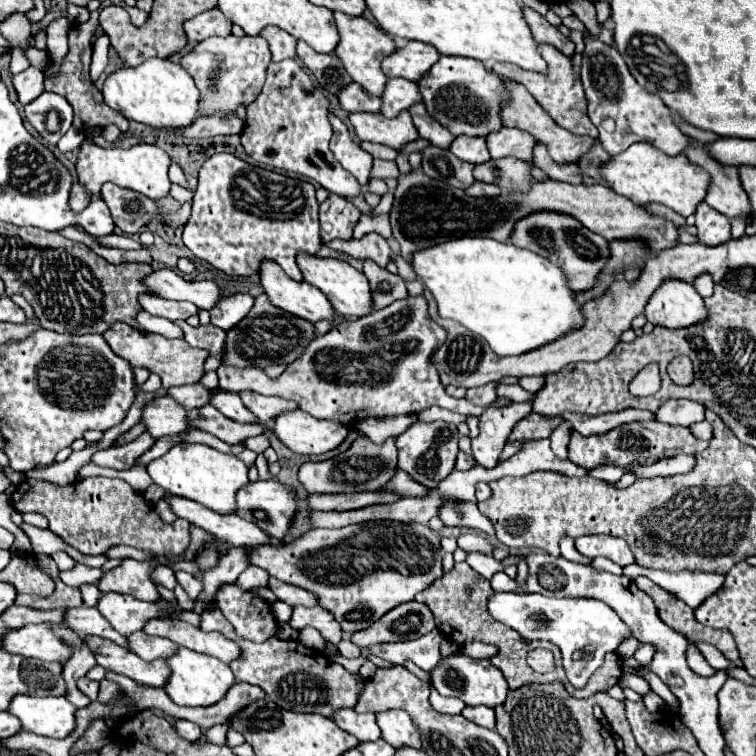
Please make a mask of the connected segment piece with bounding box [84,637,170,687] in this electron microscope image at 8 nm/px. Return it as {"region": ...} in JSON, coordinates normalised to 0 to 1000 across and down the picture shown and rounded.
{"region":[[[114,843],[111,848],[114,853],[119,853],[119,861],[124,864],[130,880],[135,880],[140,888],[164,893],[188,909],[220,909],[225,882],[217,872],[196,877],[180,864],[161,858],[159,853],[151,853],[148,848],[140,848],[135,843]]]}

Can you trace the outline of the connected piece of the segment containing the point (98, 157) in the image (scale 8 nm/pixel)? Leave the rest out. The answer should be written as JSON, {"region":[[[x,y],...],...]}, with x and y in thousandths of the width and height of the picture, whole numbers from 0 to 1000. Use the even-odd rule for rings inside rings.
{"region":[[[116,184],[108,189],[106,194],[106,205],[101,213],[101,224],[103,224],[103,237],[106,242],[114,247],[116,255],[130,258],[132,247],[138,242],[151,242],[156,247],[164,250],[175,250],[201,266],[209,266],[214,261],[220,261],[225,255],[225,237],[222,237],[222,221],[225,221],[225,208],[220,200],[214,200],[212,194],[204,192],[193,192],[193,189],[183,189],[172,197],[161,197],[161,194],[127,194],[122,192]]]}

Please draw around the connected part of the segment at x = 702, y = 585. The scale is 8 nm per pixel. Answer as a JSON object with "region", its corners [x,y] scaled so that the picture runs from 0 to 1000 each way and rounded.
{"region":[[[831,747],[825,753],[825,761],[833,766],[841,766],[844,761],[857,763],[876,779],[892,784],[913,806],[923,806],[939,787],[944,787],[958,774],[958,761],[931,758],[931,755],[910,755],[910,753],[886,758],[886,755],[852,753],[847,747]]]}

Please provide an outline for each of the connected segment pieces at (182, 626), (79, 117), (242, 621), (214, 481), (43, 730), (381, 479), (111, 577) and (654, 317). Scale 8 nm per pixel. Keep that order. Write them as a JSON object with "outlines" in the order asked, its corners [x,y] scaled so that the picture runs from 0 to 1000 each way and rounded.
{"outlines":[[[[233,816],[214,819],[214,821],[196,821],[190,835],[196,840],[220,843],[238,856],[286,869],[296,877],[307,877],[307,874],[320,869],[320,856],[312,853],[310,848],[294,843],[291,837],[272,837],[272,835],[267,835],[262,829],[254,829],[251,824],[246,824],[241,819],[233,819]]],[[[124,15],[116,25],[116,30],[98,30],[93,44],[90,44],[90,73],[82,81],[79,97],[74,102],[66,102],[58,107],[61,120],[77,123],[82,126],[98,144],[98,168],[106,173],[116,173],[116,171],[135,171],[146,163],[151,163],[161,176],[169,173],[169,157],[161,155],[159,149],[151,149],[151,144],[146,144],[138,134],[135,134],[135,123],[127,118],[127,112],[119,104],[119,78],[122,78],[122,46],[130,36],[130,15]]],[[[312,771],[288,782],[288,806],[302,816],[317,843],[339,851],[368,843],[368,821],[362,819],[357,795],[317,779]]],[[[238,586],[228,591],[217,604],[196,615],[196,628],[206,642],[220,647],[225,655],[246,657],[259,665],[272,668],[286,679],[312,679],[312,652],[331,639],[328,618],[310,602],[291,599],[275,589]]],[[[19,922],[11,943],[24,946],[29,964],[85,978],[101,964],[101,935],[87,922]]],[[[474,578],[466,591],[444,607],[426,612],[402,612],[394,634],[410,652],[471,652],[471,649],[495,649],[505,647],[511,636],[521,631],[526,620],[526,594],[521,578],[513,578],[505,589],[492,586],[487,578]]],[[[161,739],[161,747],[138,758],[138,763],[130,769],[130,779],[135,784],[159,784],[159,787],[175,787],[185,795],[206,798],[212,795],[212,784],[196,766],[198,753],[206,745],[196,742],[177,742],[177,739]]],[[[881,372],[881,377],[860,393],[852,417],[865,430],[905,435],[934,425],[937,409],[915,377],[905,372]]]]}

